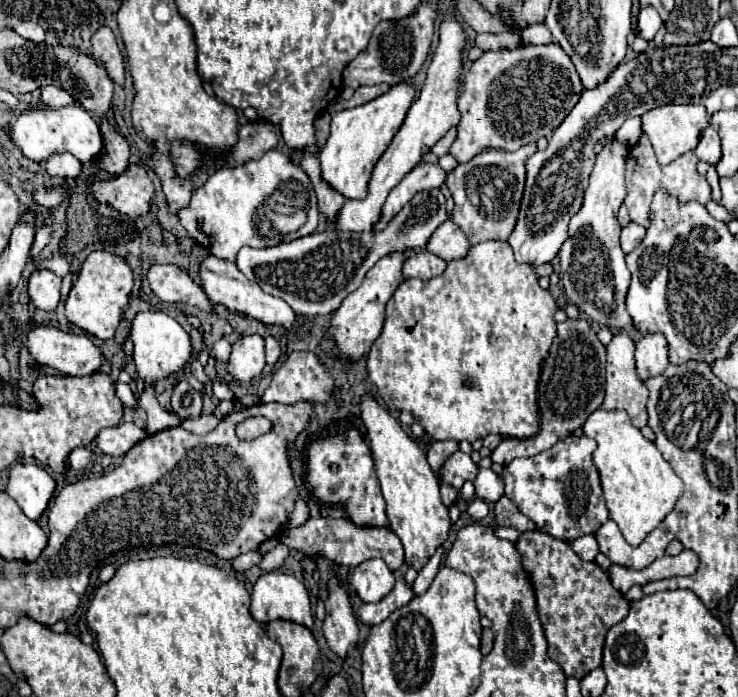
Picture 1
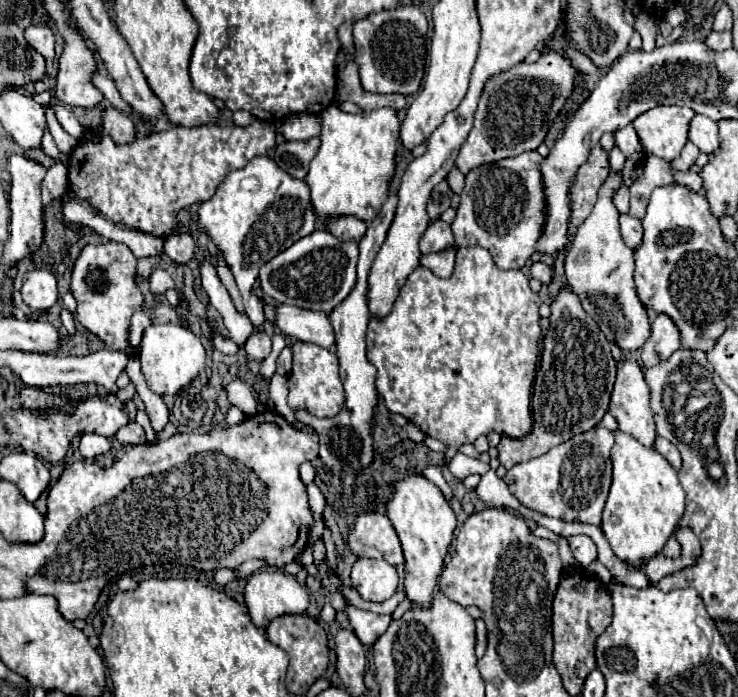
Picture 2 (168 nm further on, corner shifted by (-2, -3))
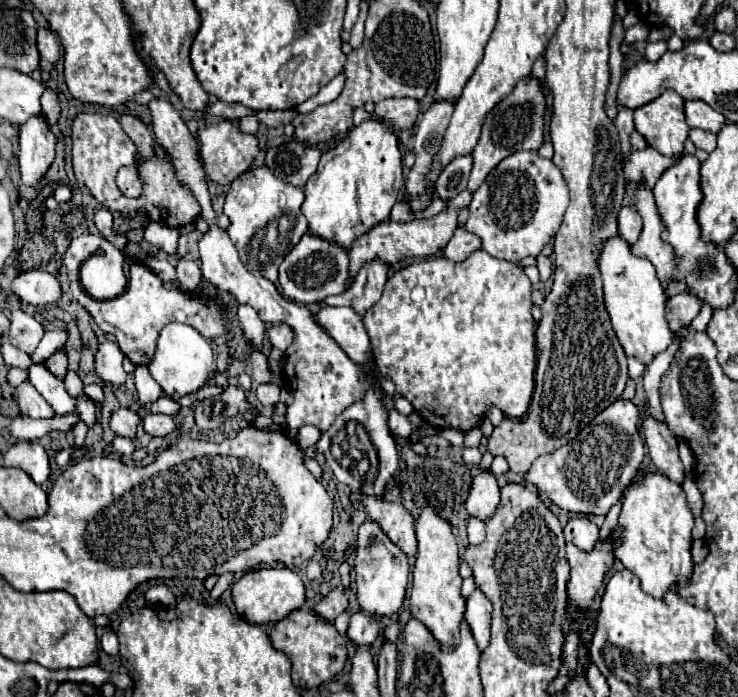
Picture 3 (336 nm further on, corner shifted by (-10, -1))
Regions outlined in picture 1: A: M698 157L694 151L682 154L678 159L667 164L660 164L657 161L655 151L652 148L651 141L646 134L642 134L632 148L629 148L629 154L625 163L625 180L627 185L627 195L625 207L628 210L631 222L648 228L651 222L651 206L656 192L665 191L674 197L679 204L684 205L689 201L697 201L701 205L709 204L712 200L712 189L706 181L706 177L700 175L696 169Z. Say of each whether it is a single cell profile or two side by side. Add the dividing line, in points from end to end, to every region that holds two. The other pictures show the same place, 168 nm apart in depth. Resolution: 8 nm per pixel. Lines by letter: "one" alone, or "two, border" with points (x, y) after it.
A: one

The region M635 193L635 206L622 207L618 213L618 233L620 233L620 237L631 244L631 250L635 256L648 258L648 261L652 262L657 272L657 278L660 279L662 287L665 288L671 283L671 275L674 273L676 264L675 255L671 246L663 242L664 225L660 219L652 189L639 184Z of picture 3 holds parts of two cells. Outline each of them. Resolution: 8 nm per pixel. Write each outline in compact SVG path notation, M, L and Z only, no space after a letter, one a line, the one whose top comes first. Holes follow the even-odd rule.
M639 184L635 192L635 208L642 217L643 227L636 243L631 244L635 256L648 258L652 262L663 288L671 283L676 259L672 248L664 243L662 233L664 225L654 201L652 189Z
M622 207L617 217L617 228L620 237L629 244L637 242L643 227L642 217L634 207Z

